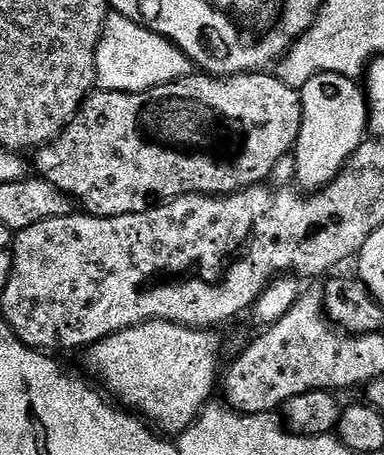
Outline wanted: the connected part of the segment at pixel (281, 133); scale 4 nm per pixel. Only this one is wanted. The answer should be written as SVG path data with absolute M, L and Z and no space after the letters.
M271 72L236 73L233 77L214 77L211 75L189 75L181 81L171 81L141 93L109 93L107 91L93 91L82 102L74 120L52 140L51 145L41 145L35 150L35 172L45 177L54 187L66 191L72 196L73 202L78 203L83 212L94 217L117 217L141 213L151 209L157 203L173 201L176 197L201 193L207 197L225 197L228 193L237 193L243 189L251 189L253 185L267 182L274 171L274 163L282 155L293 152L296 140L302 127L302 103L299 92L289 82L281 81L279 76Z

